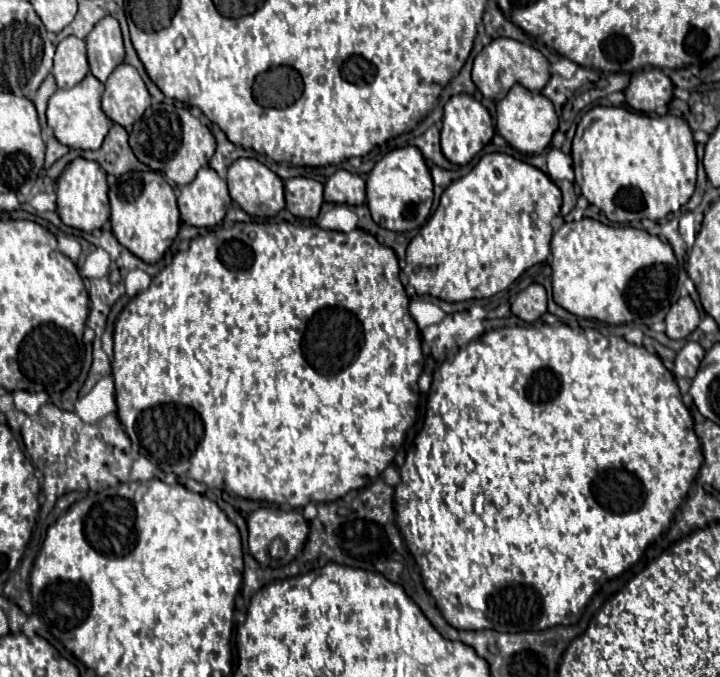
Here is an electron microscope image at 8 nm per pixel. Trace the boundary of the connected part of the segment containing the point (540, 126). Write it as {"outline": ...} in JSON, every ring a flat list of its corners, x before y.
{"outline":[[514,84,496,106,496,130,518,152,542,154,544,148,550,144,552,134,558,130,558,116,546,96,542,96,540,92,530,92,520,84]]}

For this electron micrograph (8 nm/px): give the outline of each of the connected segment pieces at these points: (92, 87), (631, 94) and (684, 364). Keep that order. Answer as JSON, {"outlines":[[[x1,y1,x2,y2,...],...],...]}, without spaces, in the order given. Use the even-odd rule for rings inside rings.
{"outlines":[[[88,74,80,84,66,88,66,90,58,88,50,96,48,108,46,108,46,118,48,118,48,126,52,128,52,132,60,144,70,146,70,148,80,148,80,150,100,148,100,144,104,142,104,136,108,134,108,128,110,128,110,120,108,120,108,116,104,116,104,112,100,108,102,94,104,94,104,84,100,80,96,80,92,74]],[[648,68,648,70,640,70,630,78,630,84,626,86,624,96,630,108,650,114,658,108,668,106,668,102,674,96,672,90,674,90,674,84,662,70]],[[688,342,674,360,674,376,676,378,694,378,698,366,704,358,704,348,698,342]]]}

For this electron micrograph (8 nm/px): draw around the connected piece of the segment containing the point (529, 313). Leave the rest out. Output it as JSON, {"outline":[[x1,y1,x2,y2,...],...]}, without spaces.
{"outline":[[530,284,512,302,512,314,524,322,534,322,546,312,546,290,540,284]]}

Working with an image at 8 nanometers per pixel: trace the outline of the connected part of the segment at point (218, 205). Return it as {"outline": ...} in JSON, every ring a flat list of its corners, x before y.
{"outline":[[204,166,190,184,180,188,180,220,188,226,216,226,222,222,228,202,230,196,226,182,216,174,214,168]]}

